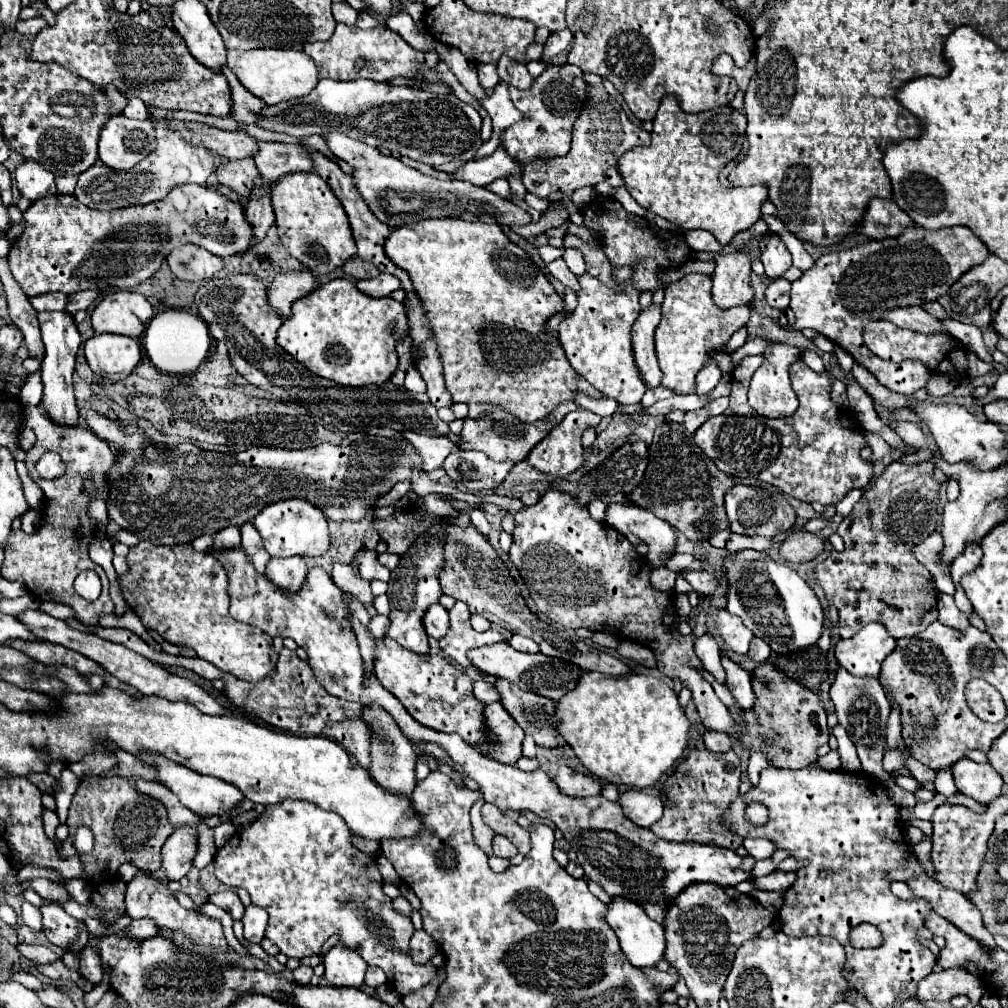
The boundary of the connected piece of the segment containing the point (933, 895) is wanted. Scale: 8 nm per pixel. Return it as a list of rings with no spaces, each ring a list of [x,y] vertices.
[[[926,874],[912,880],[908,886],[918,896],[928,898],[928,902],[934,906],[936,914],[940,914],[942,918],[946,918],[948,922],[952,922],[954,926],[964,930],[968,936],[980,940],[988,948],[996,946],[992,934],[988,932],[988,928],[984,926],[984,922],[980,918],[980,910],[976,910],[976,906],[972,906],[972,902],[964,894],[956,894],[954,890],[940,886],[936,880],[928,878]]]

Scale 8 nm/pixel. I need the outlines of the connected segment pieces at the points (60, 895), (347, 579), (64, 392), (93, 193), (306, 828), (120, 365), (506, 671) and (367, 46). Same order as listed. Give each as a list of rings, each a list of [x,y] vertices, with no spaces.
[[[34,878],[34,880],[24,880],[22,882],[22,888],[28,890],[32,888],[34,892],[38,892],[42,898],[50,898],[50,900],[66,900],[70,894],[66,892],[64,886],[60,886],[58,882],[52,882],[52,880],[46,880],[46,878]]]
[[[334,564],[332,570],[332,580],[340,590],[352,590],[352,594],[356,594],[356,598],[360,598],[360,602],[364,606],[372,606],[374,604],[374,594],[370,590],[370,582],[366,582],[360,574],[352,574],[348,564]]]
[[[66,310],[38,312],[38,322],[40,322],[42,340],[44,340],[44,346],[46,346],[46,356],[44,356],[42,366],[40,366],[42,382],[44,382],[42,406],[54,422],[60,422],[60,424],[66,424],[66,426],[76,426],[78,408],[76,408],[76,402],[74,402],[72,374],[74,374],[74,364],[76,364],[76,352],[78,352],[78,346],[82,342],[80,332],[78,332],[72,316]]]
[[[154,120],[156,128],[156,150],[148,154],[142,162],[138,162],[132,170],[120,172],[108,166],[90,166],[86,172],[80,174],[74,196],[94,210],[116,210],[136,204],[150,204],[156,200],[166,198],[166,194],[178,184],[206,184],[208,176],[216,170],[214,156],[210,150],[200,146],[192,146],[184,142],[176,130],[168,130],[164,122]]]
[[[284,800],[276,806],[264,806],[260,818],[234,836],[234,846],[224,846],[224,850],[218,850],[214,866],[220,882],[230,888],[246,888],[252,902],[270,914],[266,938],[274,942],[288,958],[320,954],[322,944],[332,934],[338,934],[342,946],[358,952],[368,966],[382,968],[390,980],[390,986],[394,986],[402,998],[422,990],[434,980],[434,976],[438,976],[438,968],[432,962],[412,962],[410,936],[414,926],[408,916],[394,910],[392,898],[384,894],[384,882],[376,866],[376,852],[362,852],[358,846],[354,846],[352,832],[334,812],[320,810],[318,806],[300,800]]]
[[[96,334],[84,344],[88,366],[94,374],[110,378],[112,382],[124,380],[142,360],[138,340],[116,334]]]
[[[498,642],[492,646],[474,648],[468,652],[468,658],[476,668],[480,668],[492,676],[508,678],[510,682],[516,682],[522,690],[536,692],[536,694],[546,696],[554,702],[558,702],[566,692],[574,690],[580,676],[582,676],[582,670],[574,662],[564,662],[562,658],[550,658],[540,652],[538,654],[524,654],[524,652],[512,650],[512,646],[508,646],[508,642]]]
[[[338,24],[328,42],[314,42],[304,46],[304,52],[316,62],[320,78],[330,80],[371,79],[386,82],[396,76],[410,78],[418,64],[424,62],[424,54],[414,50],[398,32],[390,30],[386,24],[380,24],[370,30],[360,30],[356,26]]]

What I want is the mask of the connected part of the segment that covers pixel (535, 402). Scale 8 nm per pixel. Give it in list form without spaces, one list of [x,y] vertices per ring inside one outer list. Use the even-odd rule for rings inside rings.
[[[462,218],[412,222],[390,232],[384,252],[398,268],[408,272],[414,292],[424,306],[426,320],[430,322],[432,340],[440,352],[446,388],[454,402],[470,406],[472,418],[500,406],[522,422],[536,422],[546,418],[560,402],[572,400],[576,390],[600,396],[592,384],[574,374],[558,338],[544,332],[546,320],[556,312],[564,312],[562,298],[554,292],[552,284],[530,256],[512,244],[496,222],[468,222]]]

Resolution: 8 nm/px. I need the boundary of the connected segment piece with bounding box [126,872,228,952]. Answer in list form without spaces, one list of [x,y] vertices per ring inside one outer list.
[[[138,872],[136,878],[128,884],[128,890],[126,890],[126,914],[132,918],[132,920],[138,920],[138,918],[150,918],[156,922],[156,926],[160,928],[160,932],[182,932],[192,944],[200,944],[200,946],[212,946],[216,948],[218,952],[228,952],[228,942],[222,934],[222,924],[220,920],[216,918],[210,918],[206,914],[200,914],[200,912],[194,912],[194,910],[186,910],[182,908],[174,894],[170,890],[164,888],[164,884],[160,884],[158,880],[154,880],[150,876],[150,872]]]

